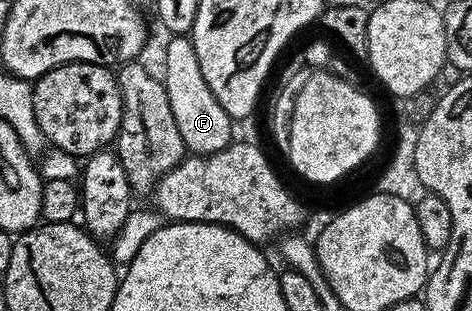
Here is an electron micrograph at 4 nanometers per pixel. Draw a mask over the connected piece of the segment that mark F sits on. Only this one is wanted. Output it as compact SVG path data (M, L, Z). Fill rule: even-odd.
M173 37L165 47L165 75L163 82L167 101L171 101L171 117L179 125L179 137L183 137L186 152L195 155L214 155L233 142L233 118L215 101L211 85L203 78L203 69L199 69L199 57L195 57L193 40L189 37Z

